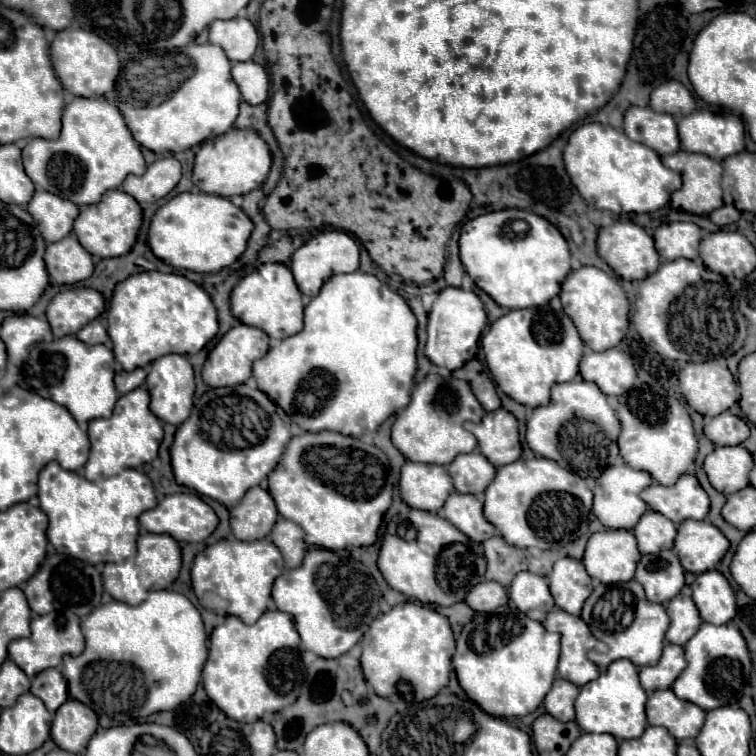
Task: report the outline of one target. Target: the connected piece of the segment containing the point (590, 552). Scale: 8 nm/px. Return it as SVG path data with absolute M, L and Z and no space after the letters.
M604 530L590 536L582 564L586 572L606 584L634 578L640 550L630 530Z

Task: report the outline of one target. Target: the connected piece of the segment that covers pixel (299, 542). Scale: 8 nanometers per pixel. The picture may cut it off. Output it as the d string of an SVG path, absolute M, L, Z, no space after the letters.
M278 518L270 534L270 540L282 552L286 568L298 568L302 564L302 558L306 554L306 542L304 542L304 530L298 524L286 518Z

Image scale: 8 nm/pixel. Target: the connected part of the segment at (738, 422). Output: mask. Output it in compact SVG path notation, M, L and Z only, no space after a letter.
M722 412L708 420L704 434L714 446L738 446L750 436L750 428L742 418Z

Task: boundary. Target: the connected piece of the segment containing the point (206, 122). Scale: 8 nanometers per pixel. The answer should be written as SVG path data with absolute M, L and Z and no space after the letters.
M210 42L190 44L178 52L162 54L160 62L158 62L158 56L148 56L148 58L144 56L144 58L132 58L132 60L134 62L128 62L118 78L116 92L112 94L112 102L120 108L128 130L132 132L134 140L140 146L144 146L156 154L182 152L182 150L190 150L192 146L198 146L200 142L204 142L208 138L224 134L234 124L234 120L238 116L240 90L230 76L232 64L220 46L214 46Z

